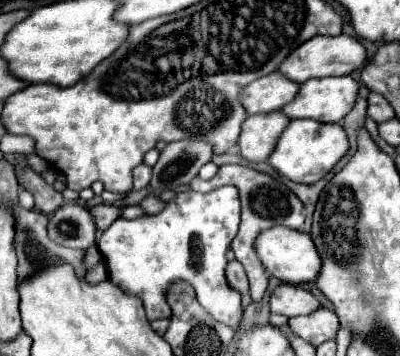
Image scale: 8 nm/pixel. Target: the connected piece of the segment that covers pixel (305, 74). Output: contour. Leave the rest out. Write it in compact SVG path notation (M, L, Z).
M339 35L339 37L315 37L309 39L307 43L303 43L301 47L297 47L279 67L279 71L283 75L287 75L287 79L297 81L297 83L305 83L313 77L339 77L339 75L349 75L355 69L363 67L367 61L367 51L365 47L359 43L359 39L351 37L351 35Z

